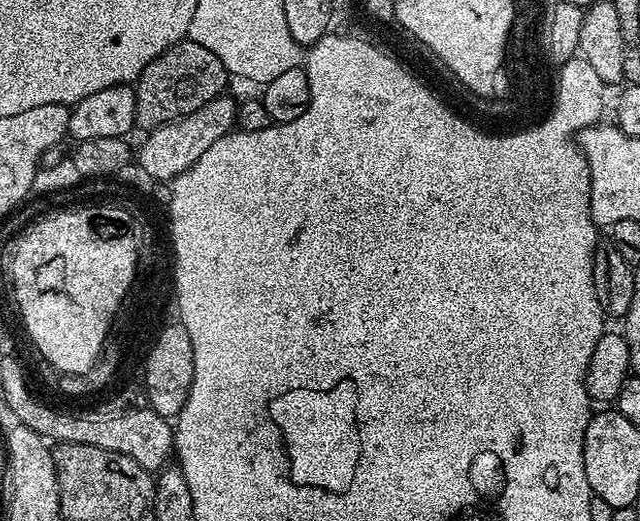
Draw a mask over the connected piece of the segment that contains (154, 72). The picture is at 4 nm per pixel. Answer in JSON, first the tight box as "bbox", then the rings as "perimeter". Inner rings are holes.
{"bbox":[133,38,227,130],"perimeter":[[[189,38],[174,44],[164,54],[160,54],[139,74],[133,85],[136,94],[135,125],[142,130],[153,130],[161,124],[184,118],[200,106],[212,102],[212,98],[223,95],[227,91],[226,67],[212,54],[212,50],[200,46],[200,42],[192,42]]]}

